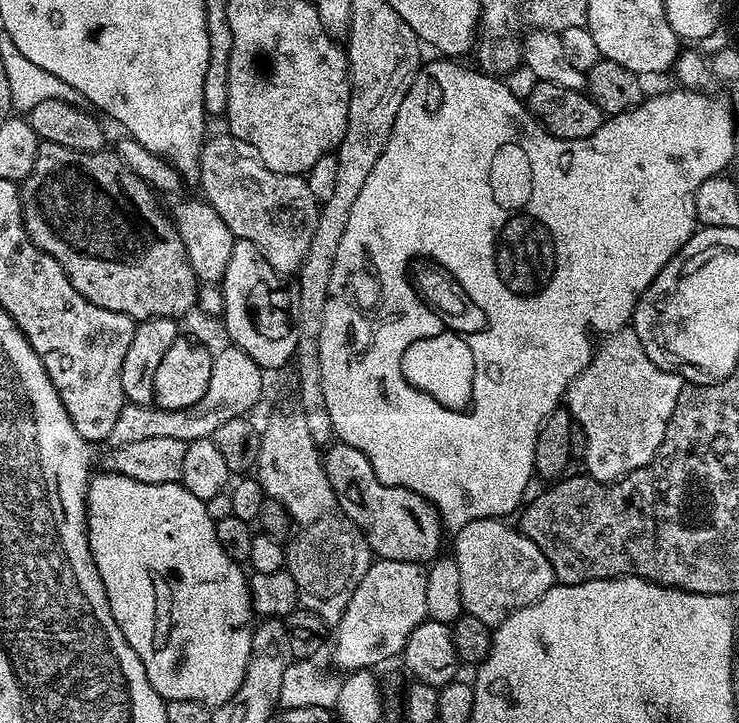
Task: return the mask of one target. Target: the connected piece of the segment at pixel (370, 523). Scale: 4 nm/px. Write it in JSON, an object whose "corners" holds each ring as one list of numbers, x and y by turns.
{"corners":[[333,442,327,445,323,458,326,478,330,478,338,506,342,506,350,522,362,530,366,542,379,559,427,565,428,560,439,554,446,528,429,500,405,488,381,482,366,454,354,450,349,444]]}

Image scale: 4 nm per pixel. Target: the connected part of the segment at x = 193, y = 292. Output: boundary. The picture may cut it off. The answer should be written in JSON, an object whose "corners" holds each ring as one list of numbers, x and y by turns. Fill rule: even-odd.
{"corners":[[42,142,38,146,38,158,34,158,34,170,30,170,30,174,19,185,19,190,20,205,22,206,24,225,28,231,28,237,32,239,32,243,41,252,50,254,60,263,66,278,70,278,70,286,74,286,74,290,78,290,78,294,82,294,82,298,94,302,94,306,102,306,102,310,114,310,118,314,126,314,130,319,137,322,153,320,154,318,176,320,181,318,180,316,186,315,191,308,195,309,197,307,198,281,196,271,193,270,188,261,186,246,178,234,175,223,166,215,165,209,163,212,156,205,157,193,149,187,149,184,143,178,128,172,116,156,115,151,79,152,78,150,70,150,66,146,58,146,54,142]]}

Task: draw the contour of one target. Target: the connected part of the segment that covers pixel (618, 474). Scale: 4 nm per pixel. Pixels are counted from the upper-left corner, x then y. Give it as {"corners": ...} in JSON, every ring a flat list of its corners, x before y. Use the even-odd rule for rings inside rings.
{"corners":[[631,327,609,332,595,345,592,361,574,378,566,393,566,407,572,419,584,431,584,464,587,475,601,484,621,480,646,466,662,446,670,418,676,413,686,382,680,373,658,367,646,354,638,334]]}

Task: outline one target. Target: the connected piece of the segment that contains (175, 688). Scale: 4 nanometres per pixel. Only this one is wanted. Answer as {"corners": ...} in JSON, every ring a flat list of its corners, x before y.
{"corners":[[104,470,101,471,101,473,101,476,93,475,88,485,88,499,86,501,88,505,88,545,92,551,94,566,102,578,102,586,106,590,106,598,110,602,110,614,114,614,114,622,118,622,118,630,122,630,122,634,126,638,126,642,130,642,130,646,134,650,134,654,138,654,138,658,142,658,144,669,146,670,149,689,151,689,155,695,157,692,157,694,162,698,161,701,164,702,169,700,193,700,199,704,207,704,209,706,217,706,222,703,226,703,228,699,232,699,235,692,242,684,243,675,246,674,246,666,248,665,248,659,250,658,250,650,252,649,252,634,254,631,252,623,254,620,254,611,252,606,251,590,249,588,249,577,246,573,244,574,242,569,240,569,243,567,241,567,237,561,232,560,230,558,230,554,226,554,226,550,222,550,222,542,218,542,218,534,216,533,216,521,210,518,207,503,203,500,199,500,198,498,194,498,194,494,190,494,190,490,186,490,183,484,179,482,174,484,147,484,146,482,138,482,134,478,119,476,117,472,113,472,111,470]]}

